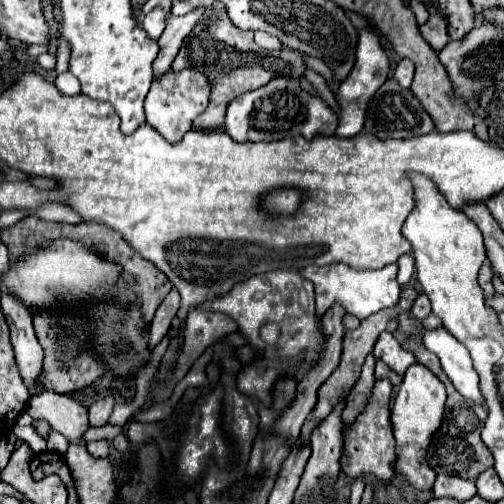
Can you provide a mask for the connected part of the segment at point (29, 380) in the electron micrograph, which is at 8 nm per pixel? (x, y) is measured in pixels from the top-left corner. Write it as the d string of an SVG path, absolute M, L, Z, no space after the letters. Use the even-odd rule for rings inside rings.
M2 295L2 309L6 315L6 323L10 327L10 341L14 349L14 359L20 371L24 385L30 395L42 393L42 385L38 385L38 377L42 373L44 351L38 345L32 327L32 313L12 295Z

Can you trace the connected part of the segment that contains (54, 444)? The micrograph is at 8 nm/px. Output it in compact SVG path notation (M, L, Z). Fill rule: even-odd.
M52 430L47 439L48 451L57 451L59 454L64 454L68 448L68 440L57 431Z

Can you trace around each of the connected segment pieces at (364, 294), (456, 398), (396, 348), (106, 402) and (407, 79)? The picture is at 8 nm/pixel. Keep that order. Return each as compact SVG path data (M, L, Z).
M396 263L386 265L384 269L350 269L348 265L326 265L326 267L304 267L300 275L314 283L314 299L316 299L316 315L322 317L332 305L340 303L348 313L364 319L380 309L394 307L400 297L400 285L396 281Z
M452 383L446 385L446 391L448 391L448 401L446 401L446 411L444 411L444 423L434 433L426 459L436 473L458 475L462 479L476 479L484 469L494 465L490 449L480 439L488 411L484 407L474 405L472 401L466 401L464 397L460 397L460 393L454 389Z
M382 333L374 345L374 357L382 359L390 369L394 369L398 375L404 375L410 365L416 363L416 357L412 351L402 349L398 339L392 333Z
M108 395L106 399L100 399L96 403L90 405L88 409L88 415L90 415L90 425L94 427L100 427L100 425L106 425L108 423L108 417L112 413L112 407L114 407L114 397Z
M402 59L394 71L394 79L406 89L414 79L414 63L410 59Z

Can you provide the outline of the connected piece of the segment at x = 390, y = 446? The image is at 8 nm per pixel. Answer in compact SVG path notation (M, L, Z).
M378 379L372 387L372 395L366 407L360 411L360 415L354 419L352 425L342 429L344 435L342 457L346 459L342 471L346 471L350 477L358 477L362 473L374 475L380 481L390 481L394 477L396 449L394 449L394 435L390 421L390 401L392 401L392 383L388 379Z

